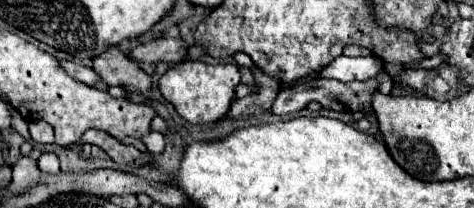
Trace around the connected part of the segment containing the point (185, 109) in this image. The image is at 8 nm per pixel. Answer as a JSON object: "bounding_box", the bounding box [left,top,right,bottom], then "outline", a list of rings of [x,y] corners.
{"bounding_box":[158,61,240,123],"outline":[[[182,61],[178,65],[172,65],[158,83],[160,93],[166,101],[174,105],[180,117],[184,117],[190,123],[208,123],[222,119],[232,103],[234,87],[240,83],[240,73],[236,65],[230,63],[202,63],[202,61]]]}

